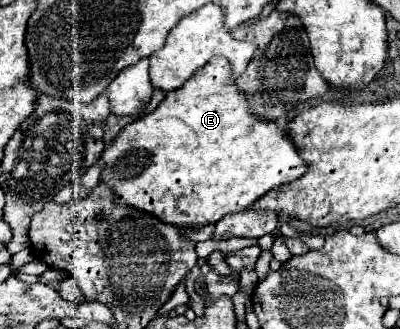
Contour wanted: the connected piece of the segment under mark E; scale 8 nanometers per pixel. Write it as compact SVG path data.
M214 56L206 66L202 66L188 82L184 82L178 90L172 90L166 94L166 98L158 104L158 108L154 112L148 112L144 114L142 118L130 122L128 126L124 126L118 136L106 144L102 156L100 156L100 162L104 164L102 168L102 174L100 174L100 182L104 182L112 196L116 198L114 204L120 204L120 206L132 206L140 212L146 212L154 218L160 218L162 222L166 224L172 224L172 226L178 226L178 228L200 228L204 224L216 224L218 220L222 220L226 214L234 214L234 212L242 212L246 208L250 208L260 196L264 196L266 192L270 192L272 188L276 186L282 186L282 184L288 184L288 182L294 182L298 180L304 172L306 172L306 162L296 154L296 146L294 142L288 138L288 134L280 128L280 122L264 122L260 118L256 118L248 106L246 106L246 94L242 94L236 86L236 82L232 80L232 72L230 72L230 62L224 60L222 56Z

